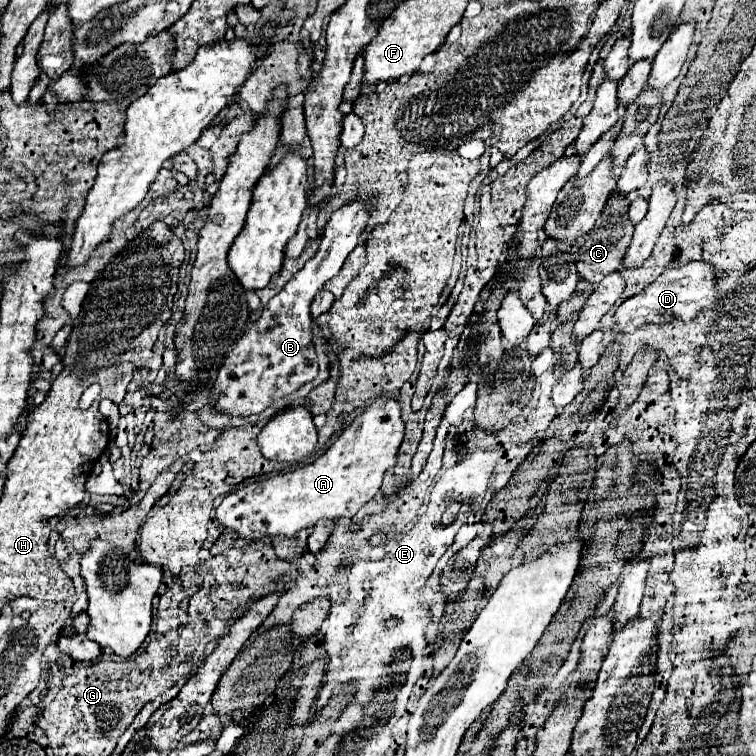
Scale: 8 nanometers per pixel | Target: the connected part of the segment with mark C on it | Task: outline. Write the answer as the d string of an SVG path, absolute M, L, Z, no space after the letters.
M615 214L615 216L599 216L597 222L593 224L593 228L575 240L575 244L571 246L573 252L573 260L577 264L577 272L581 276L581 280L585 282L601 282L605 276L609 276L611 272L615 272L623 260L623 254L631 242L631 234L633 234L633 224L629 222L627 214Z

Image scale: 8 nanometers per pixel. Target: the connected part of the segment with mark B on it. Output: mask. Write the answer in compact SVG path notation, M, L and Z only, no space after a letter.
M359 202L343 206L329 218L315 256L309 258L305 266L283 286L283 290L267 302L259 320L245 328L229 356L225 356L209 394L215 412L227 416L261 414L275 400L289 396L317 376L319 364L313 346L315 322L309 308L313 298L323 290L323 284L341 270L345 258L351 254L349 248L357 246L367 218L369 212Z

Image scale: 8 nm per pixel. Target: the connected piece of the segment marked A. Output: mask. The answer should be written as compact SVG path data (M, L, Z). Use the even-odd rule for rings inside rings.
M377 398L313 464L245 484L223 498L217 508L217 520L241 540L261 542L275 536L293 538L303 528L315 526L317 520L333 520L341 516L351 518L377 494L385 470L395 466L395 454L403 434L405 426L397 400Z

